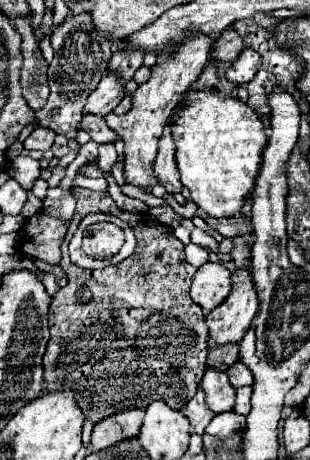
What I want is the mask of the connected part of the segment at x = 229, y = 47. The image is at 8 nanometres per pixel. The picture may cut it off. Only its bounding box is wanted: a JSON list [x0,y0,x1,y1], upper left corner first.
[211,28,245,62]

